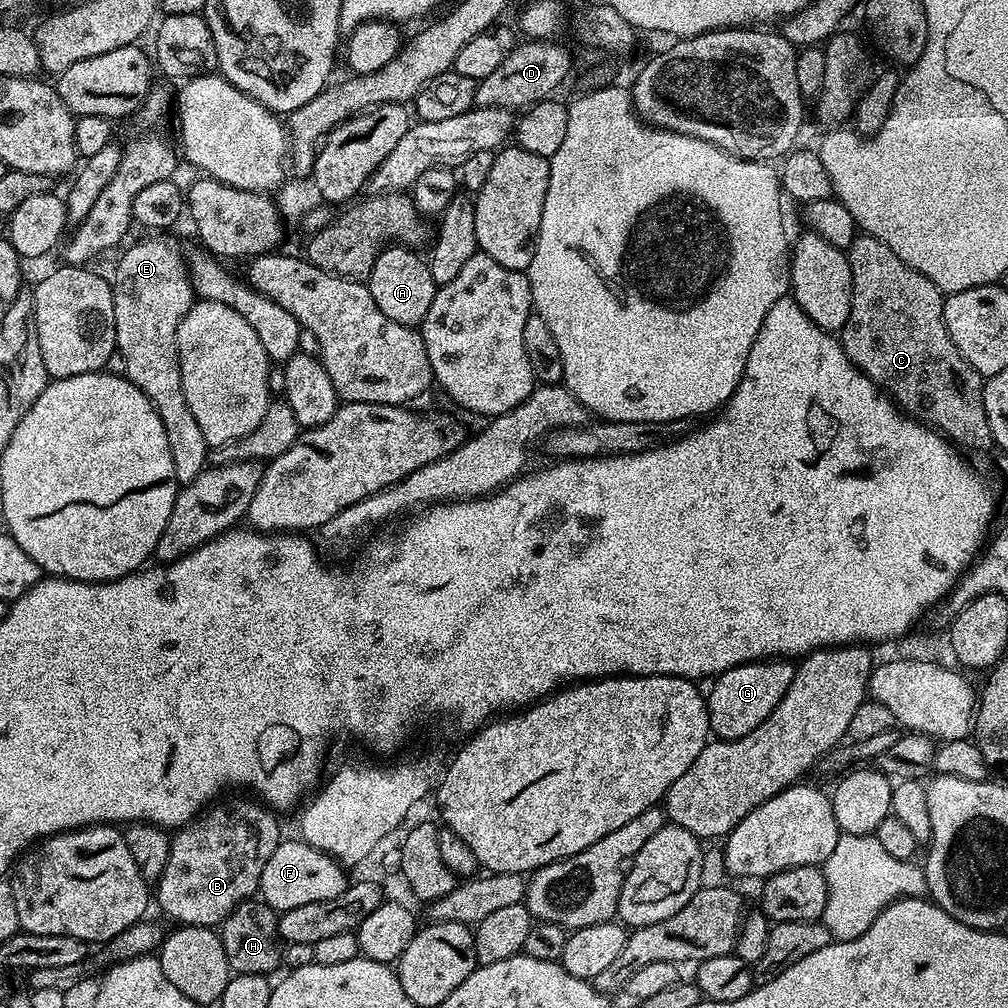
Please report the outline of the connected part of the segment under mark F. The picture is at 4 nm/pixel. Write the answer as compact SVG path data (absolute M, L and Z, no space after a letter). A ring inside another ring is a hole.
M284 838L262 869L258 896L278 914L294 910L297 906L306 906L309 902L330 902L330 898L338 898L338 894L348 888L350 877L344 872L347 872L345 865L330 854L310 846L302 839Z

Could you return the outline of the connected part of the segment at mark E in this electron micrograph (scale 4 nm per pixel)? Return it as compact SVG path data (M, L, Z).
M160 234L149 235L149 240L140 240L132 244L120 256L116 269L110 275L112 297L114 298L114 326L116 327L116 350L120 351L126 362L124 375L158 410L162 426L166 426L166 442L170 442L170 458L174 462L174 474L177 485L183 486L198 478L198 474L210 460L210 445L206 442L198 421L190 406L186 406L186 394L182 394L180 377L180 359L176 353L176 335L182 318L192 309L194 291L192 278L189 276L189 261L168 240Z

